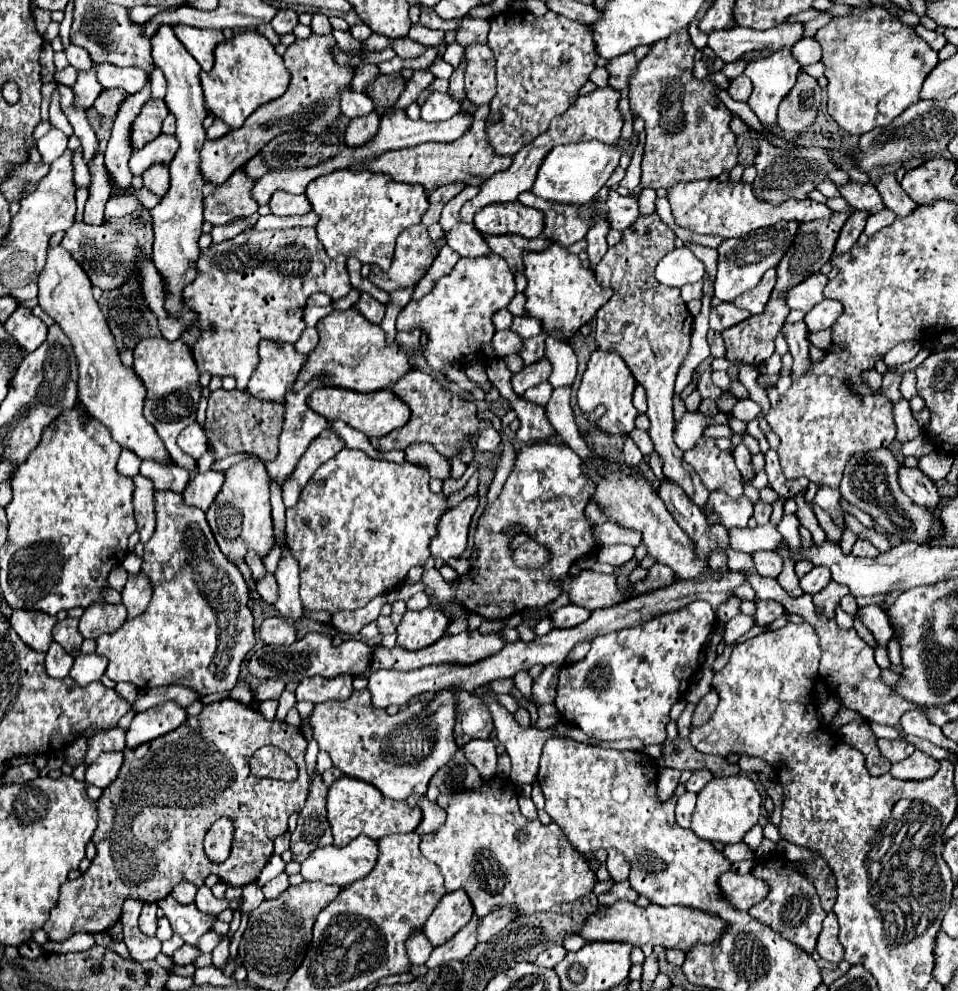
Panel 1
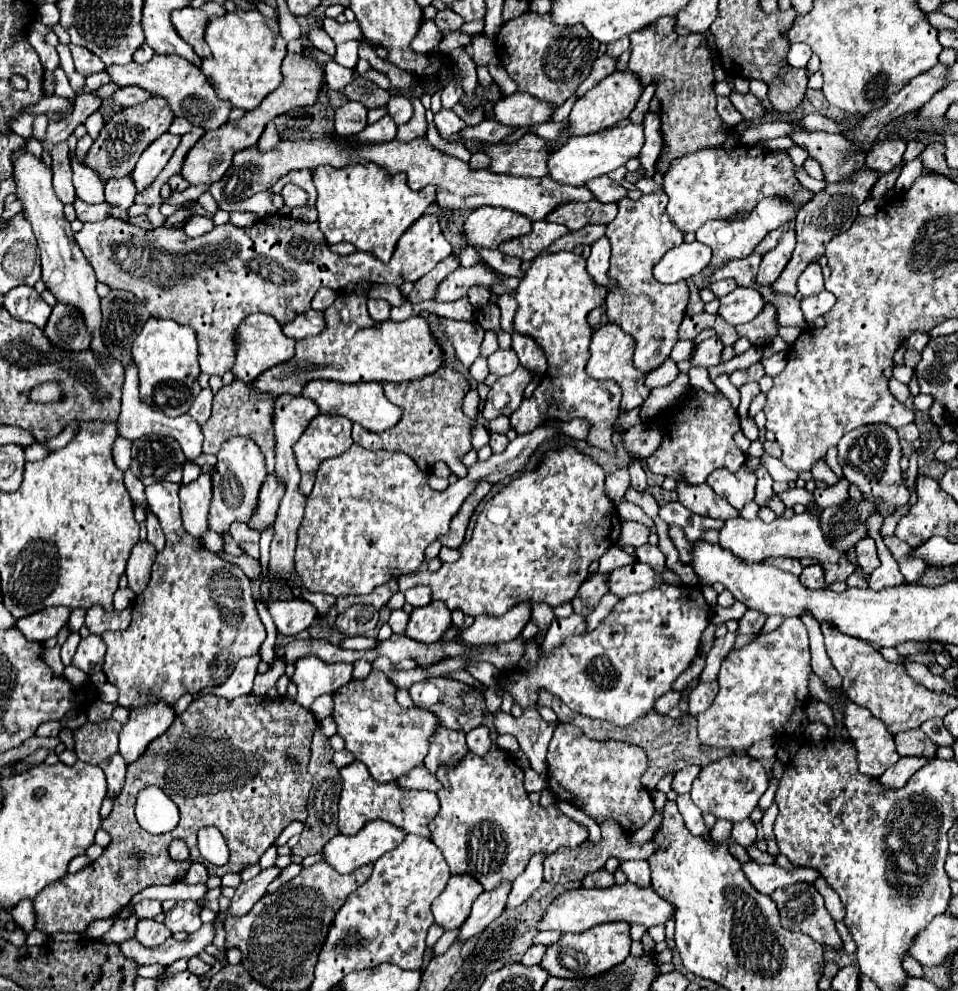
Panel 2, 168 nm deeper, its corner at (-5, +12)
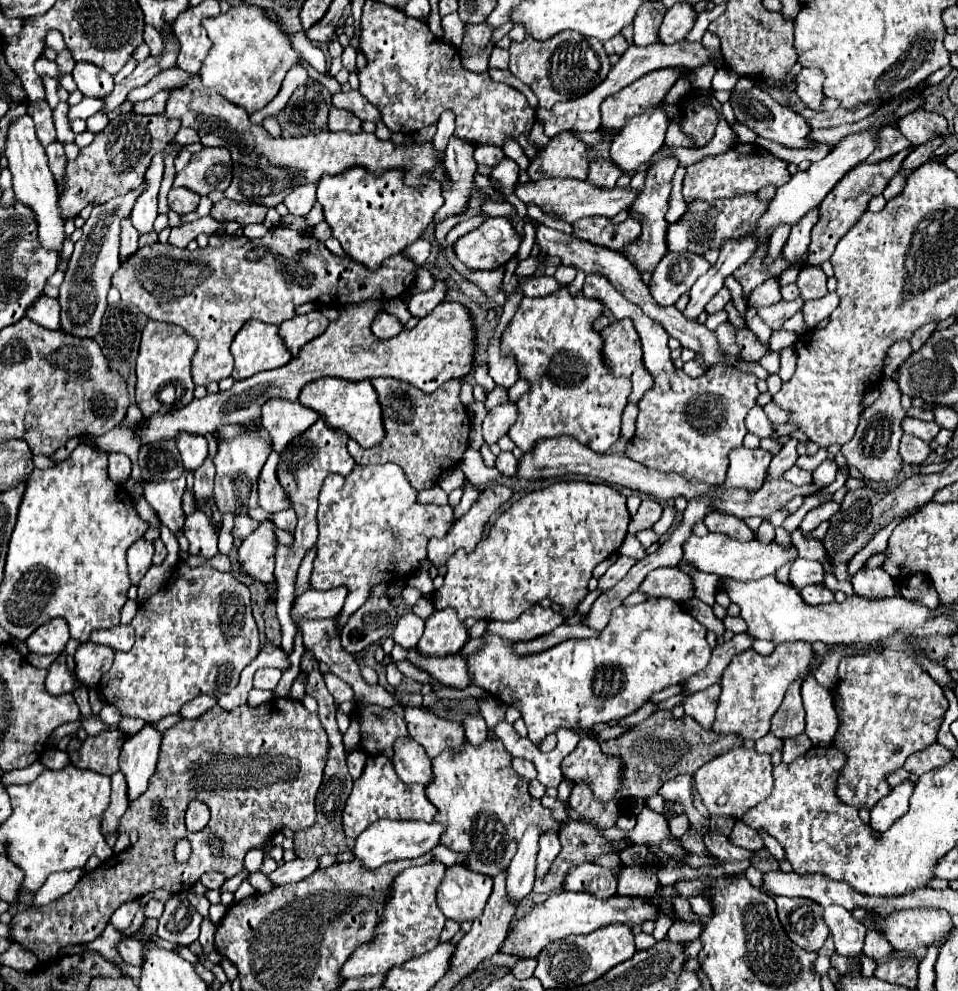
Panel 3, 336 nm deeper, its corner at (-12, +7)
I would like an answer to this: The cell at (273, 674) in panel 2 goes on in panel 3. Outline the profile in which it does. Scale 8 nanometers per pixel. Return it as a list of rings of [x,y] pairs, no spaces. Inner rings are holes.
[[[253,689],[249,693],[249,699],[247,699],[247,705],[249,707],[259,707],[263,703],[269,703],[273,699],[273,691],[261,691],[261,689]]]

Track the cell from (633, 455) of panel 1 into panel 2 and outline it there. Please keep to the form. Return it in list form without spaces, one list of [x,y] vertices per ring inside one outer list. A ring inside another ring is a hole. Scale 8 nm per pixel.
[[[634,458],[628,466],[628,474],[630,474],[630,484],[638,490],[638,492],[642,492],[642,490],[646,490],[646,474],[644,474],[644,468],[642,468],[642,462],[640,462],[640,458]]]

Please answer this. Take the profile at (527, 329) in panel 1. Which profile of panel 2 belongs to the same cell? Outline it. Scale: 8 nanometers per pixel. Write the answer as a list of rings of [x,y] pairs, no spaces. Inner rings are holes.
[[[502,294],[498,306],[500,306],[500,312],[502,312],[502,320],[500,320],[502,330],[512,334],[512,316],[516,316],[516,300],[514,300],[514,296]]]

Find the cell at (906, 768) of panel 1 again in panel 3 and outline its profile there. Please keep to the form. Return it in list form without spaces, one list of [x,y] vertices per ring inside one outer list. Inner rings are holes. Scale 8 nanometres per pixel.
[[[901,783],[893,787],[893,791],[871,809],[871,827],[875,831],[887,831],[899,817],[907,813],[911,793],[913,793],[913,785],[909,783]]]

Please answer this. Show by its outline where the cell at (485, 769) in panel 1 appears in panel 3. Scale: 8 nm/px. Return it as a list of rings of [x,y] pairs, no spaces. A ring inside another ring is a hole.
[[[479,713],[465,715],[461,719],[461,725],[465,729],[467,741],[473,743],[473,745],[481,745],[487,739],[487,735],[489,735],[489,729],[487,729],[487,725],[485,725],[485,721],[483,721],[483,717]]]

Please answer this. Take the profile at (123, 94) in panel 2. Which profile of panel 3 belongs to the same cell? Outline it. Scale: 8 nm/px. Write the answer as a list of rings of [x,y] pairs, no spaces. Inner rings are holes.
[[[159,91],[159,93],[153,95],[151,99],[137,103],[133,111],[139,113],[139,115],[159,115],[159,113],[163,113],[163,109],[165,109],[167,97],[169,97],[169,91]]]

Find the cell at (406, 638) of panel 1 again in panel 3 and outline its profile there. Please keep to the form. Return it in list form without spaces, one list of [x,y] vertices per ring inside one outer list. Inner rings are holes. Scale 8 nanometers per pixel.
[[[455,609],[435,611],[425,625],[417,649],[429,657],[457,655],[469,639],[467,627],[457,619]]]

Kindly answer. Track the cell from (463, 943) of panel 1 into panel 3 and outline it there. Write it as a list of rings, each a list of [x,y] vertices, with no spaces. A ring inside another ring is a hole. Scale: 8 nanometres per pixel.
[[[529,825],[523,833],[523,839],[517,845],[517,853],[511,859],[507,869],[507,893],[509,899],[521,901],[533,889],[535,881],[535,859],[539,853],[539,827]]]

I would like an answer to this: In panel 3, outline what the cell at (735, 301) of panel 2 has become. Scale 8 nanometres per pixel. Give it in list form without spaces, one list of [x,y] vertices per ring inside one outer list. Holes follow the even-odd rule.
[[[797,297],[795,301],[779,301],[779,305],[771,305],[771,307],[761,307],[759,315],[761,319],[771,327],[771,329],[781,329],[781,325],[793,317],[797,311],[801,311],[803,307],[803,299]]]

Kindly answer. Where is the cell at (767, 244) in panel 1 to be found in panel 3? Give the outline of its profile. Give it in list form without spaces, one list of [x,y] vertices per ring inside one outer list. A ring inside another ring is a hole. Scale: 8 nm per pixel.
[[[723,287],[707,305],[705,305],[705,311],[711,315],[711,313],[717,313],[717,311],[721,311],[723,307],[725,307],[725,303],[729,301],[731,297],[729,297],[729,291]]]

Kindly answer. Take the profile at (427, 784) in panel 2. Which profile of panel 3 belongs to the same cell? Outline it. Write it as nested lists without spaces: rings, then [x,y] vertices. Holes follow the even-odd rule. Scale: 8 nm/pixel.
[[[403,737],[403,741],[395,741],[393,765],[401,781],[427,785],[433,779],[431,759],[425,749],[411,737]]]

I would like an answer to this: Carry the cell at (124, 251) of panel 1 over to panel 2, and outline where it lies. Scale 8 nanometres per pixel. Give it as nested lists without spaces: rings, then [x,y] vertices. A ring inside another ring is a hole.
[[[282,214],[262,218],[250,228],[222,224],[200,238],[190,238],[184,234],[184,230],[144,230],[126,220],[106,218],[100,222],[84,222],[82,230],[76,232],[74,238],[88,258],[90,266],[94,268],[98,282],[136,294],[154,318],[168,318],[178,324],[188,324],[196,332],[200,348],[200,370],[210,376],[222,376],[224,372],[232,370],[236,356],[236,332],[250,314],[274,314],[278,324],[284,326],[296,316],[310,310],[314,294],[324,284],[338,284],[340,292],[348,284],[356,284],[360,280],[368,280],[372,284],[400,286],[408,280],[416,282],[418,278],[428,274],[440,260],[452,254],[452,246],[444,238],[436,214],[424,214],[420,220],[416,220],[416,224],[412,224],[412,228],[408,228],[408,232],[398,240],[396,252],[388,264],[384,264],[370,252],[354,252],[350,256],[334,254],[324,240],[324,234],[320,232],[318,222],[292,220]]]

